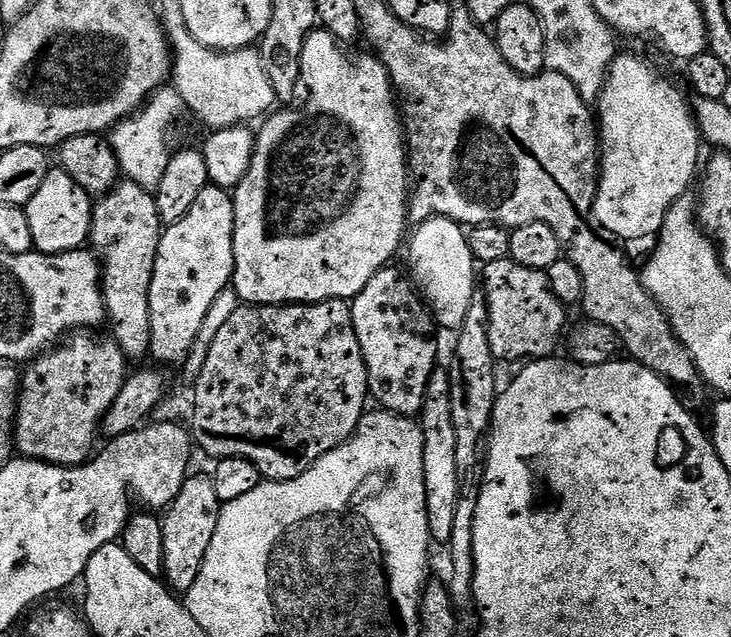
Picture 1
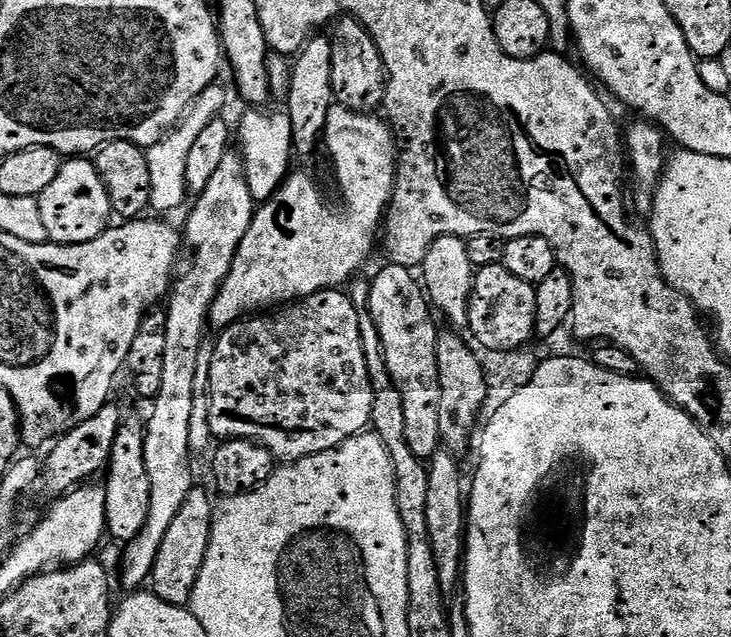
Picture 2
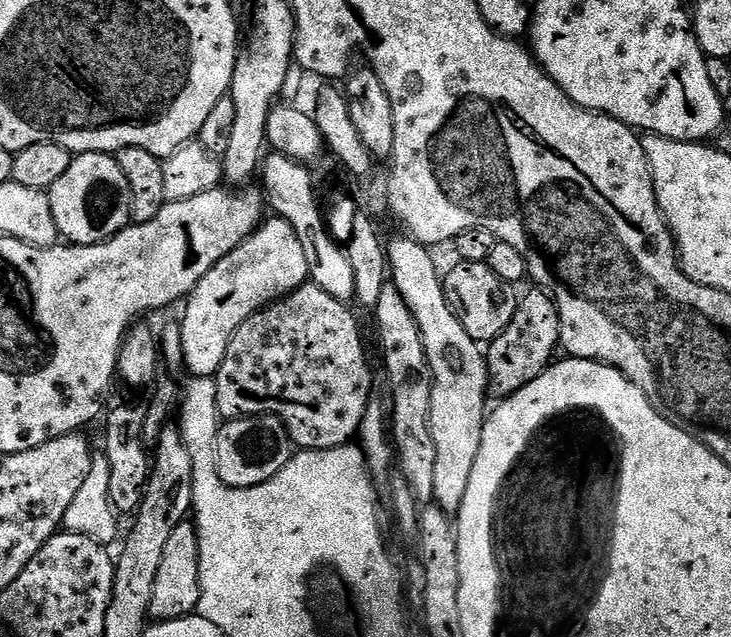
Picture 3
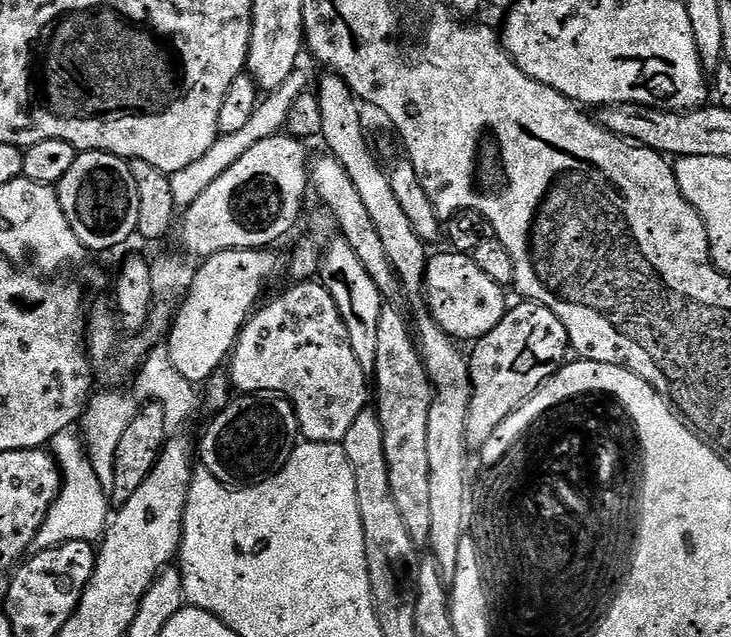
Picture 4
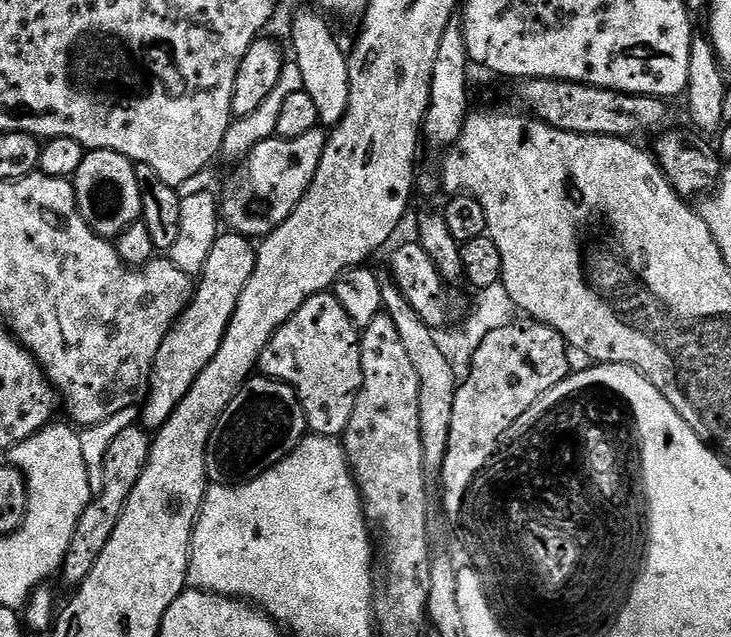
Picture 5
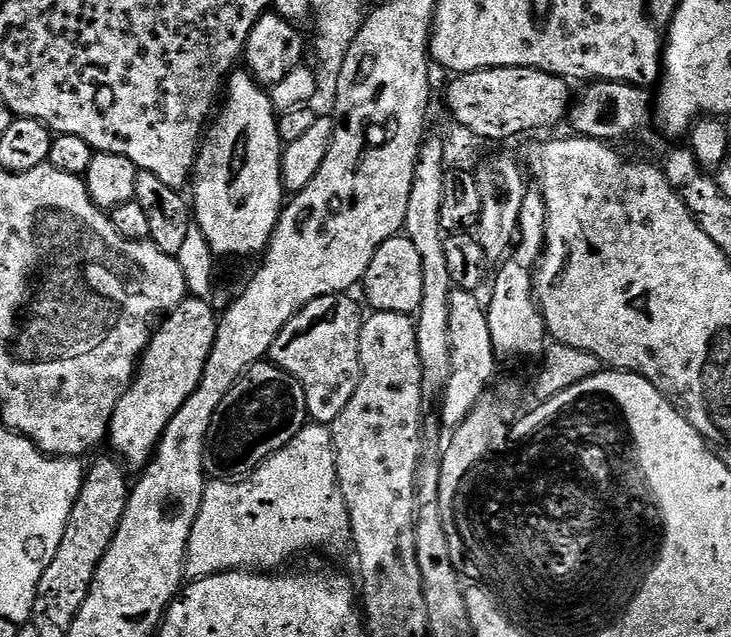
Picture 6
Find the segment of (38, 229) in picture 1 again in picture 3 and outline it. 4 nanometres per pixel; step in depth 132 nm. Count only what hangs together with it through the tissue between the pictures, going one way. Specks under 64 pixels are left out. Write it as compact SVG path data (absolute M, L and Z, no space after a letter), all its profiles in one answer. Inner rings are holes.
M106 152L79 153L47 194L57 233L69 244L101 244L127 228L132 219L126 174L122 174L115 155Z

